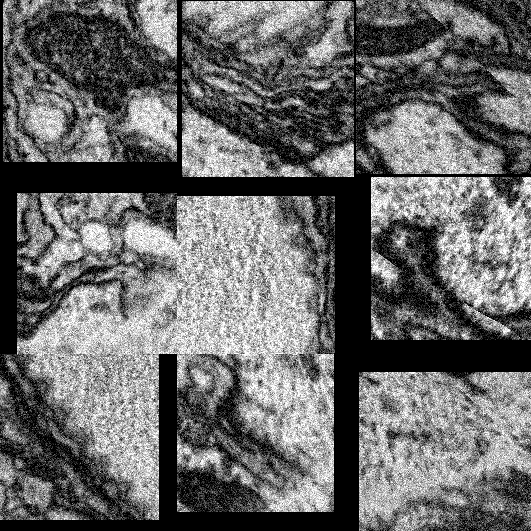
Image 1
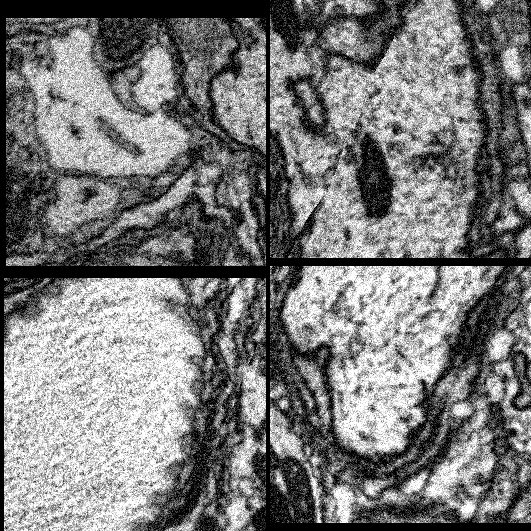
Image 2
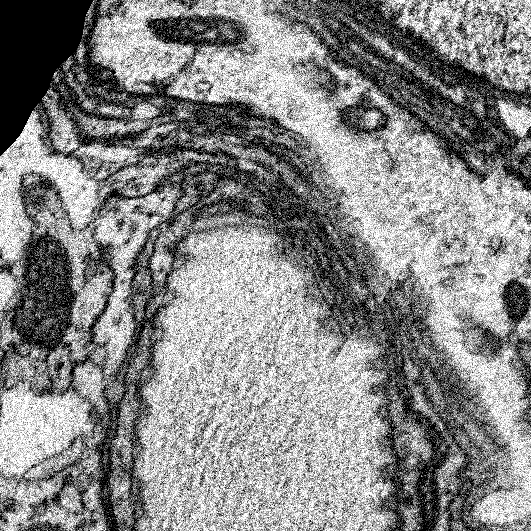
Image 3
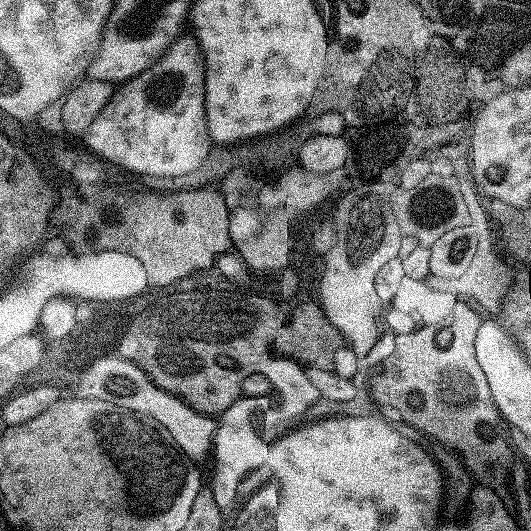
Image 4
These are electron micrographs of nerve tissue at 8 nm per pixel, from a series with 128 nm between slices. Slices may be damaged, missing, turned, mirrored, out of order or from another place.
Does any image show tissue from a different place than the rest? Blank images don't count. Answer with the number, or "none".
4

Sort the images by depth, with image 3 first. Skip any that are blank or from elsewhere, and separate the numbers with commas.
3, 1, 2

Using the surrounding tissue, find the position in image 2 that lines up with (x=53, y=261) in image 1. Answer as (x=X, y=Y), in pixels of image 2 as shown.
(x=217, y=161)

